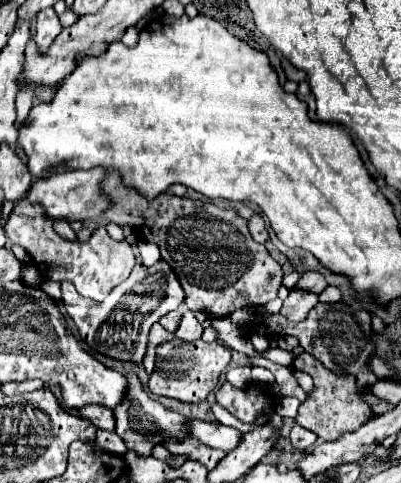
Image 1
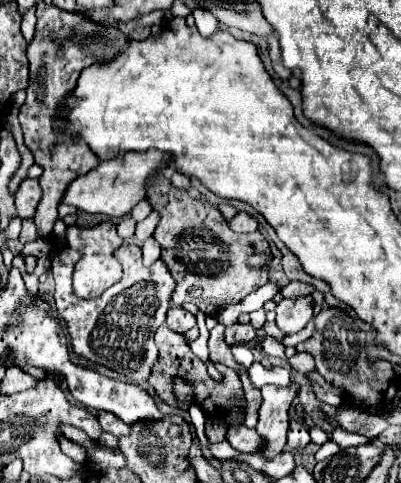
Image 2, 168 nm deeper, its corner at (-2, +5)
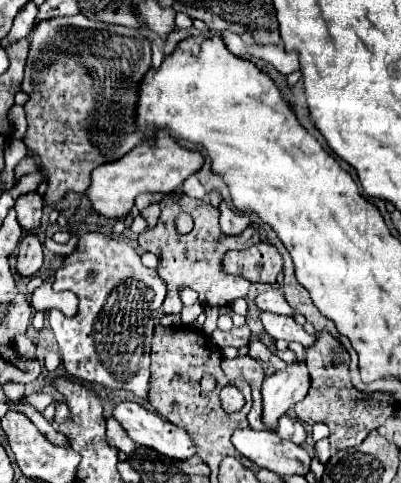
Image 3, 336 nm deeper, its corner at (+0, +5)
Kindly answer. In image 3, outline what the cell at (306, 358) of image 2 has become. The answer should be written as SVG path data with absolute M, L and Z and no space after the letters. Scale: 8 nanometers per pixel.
M252 341L249 343L248 355L256 360L269 362L276 369L282 369L287 366L287 363L275 356L269 348L267 348L261 341Z

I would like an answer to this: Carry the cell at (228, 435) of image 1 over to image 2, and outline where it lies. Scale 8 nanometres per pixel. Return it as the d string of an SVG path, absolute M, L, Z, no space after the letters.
M230 425L226 441L240 453L260 453L264 449L264 439L246 425Z

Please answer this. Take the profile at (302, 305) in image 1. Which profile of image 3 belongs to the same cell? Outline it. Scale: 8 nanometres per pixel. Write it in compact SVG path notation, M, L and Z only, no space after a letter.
M270 311L260 313L260 321L264 329L274 337L274 339L284 339L284 341L298 341L304 347L310 347L314 343L314 335L308 335L302 325L294 321L290 315L278 315Z

